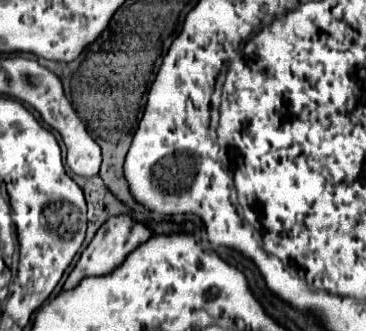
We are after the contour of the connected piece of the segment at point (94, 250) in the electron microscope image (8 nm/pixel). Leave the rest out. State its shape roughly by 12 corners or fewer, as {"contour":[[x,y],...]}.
{"contour":[[129,214],[109,218],[63,290],[123,264],[153,230]]}

